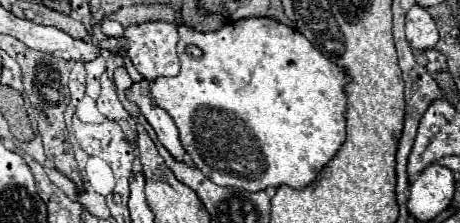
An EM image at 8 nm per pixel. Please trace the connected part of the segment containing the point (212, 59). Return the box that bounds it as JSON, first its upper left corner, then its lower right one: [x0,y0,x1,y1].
[150,17,352,193]

